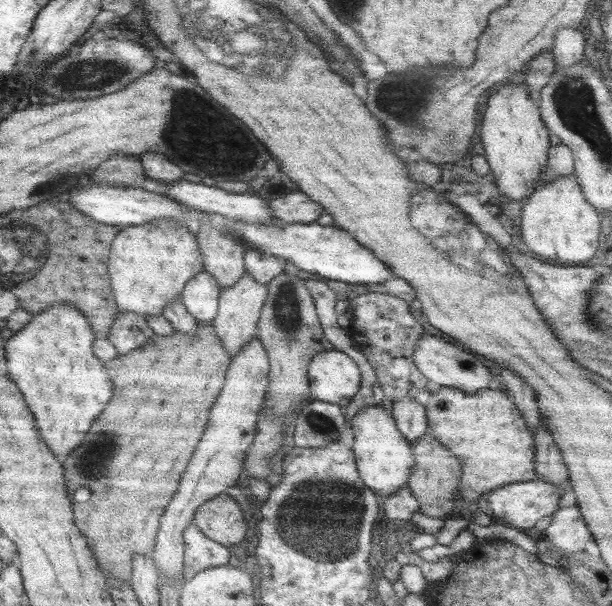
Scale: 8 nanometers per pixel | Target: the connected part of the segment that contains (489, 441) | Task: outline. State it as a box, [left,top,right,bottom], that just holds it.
[424,386,536,506]

